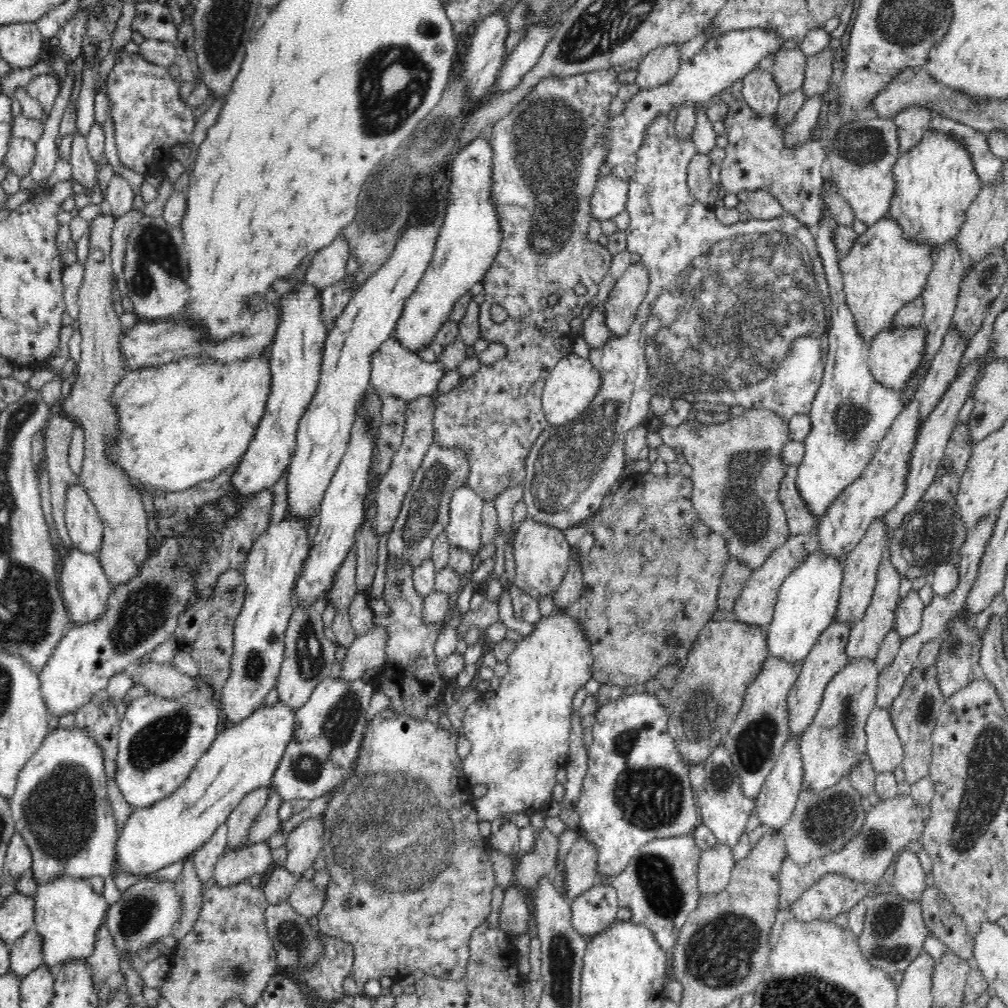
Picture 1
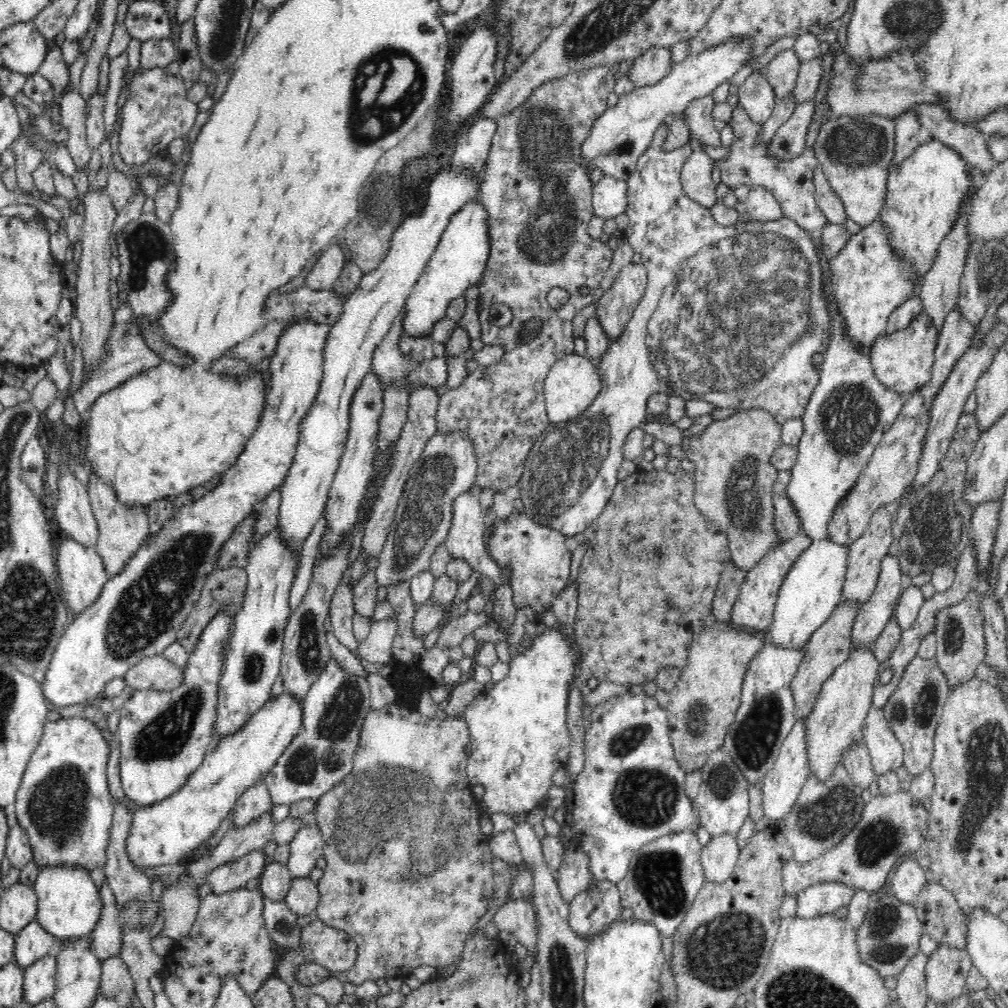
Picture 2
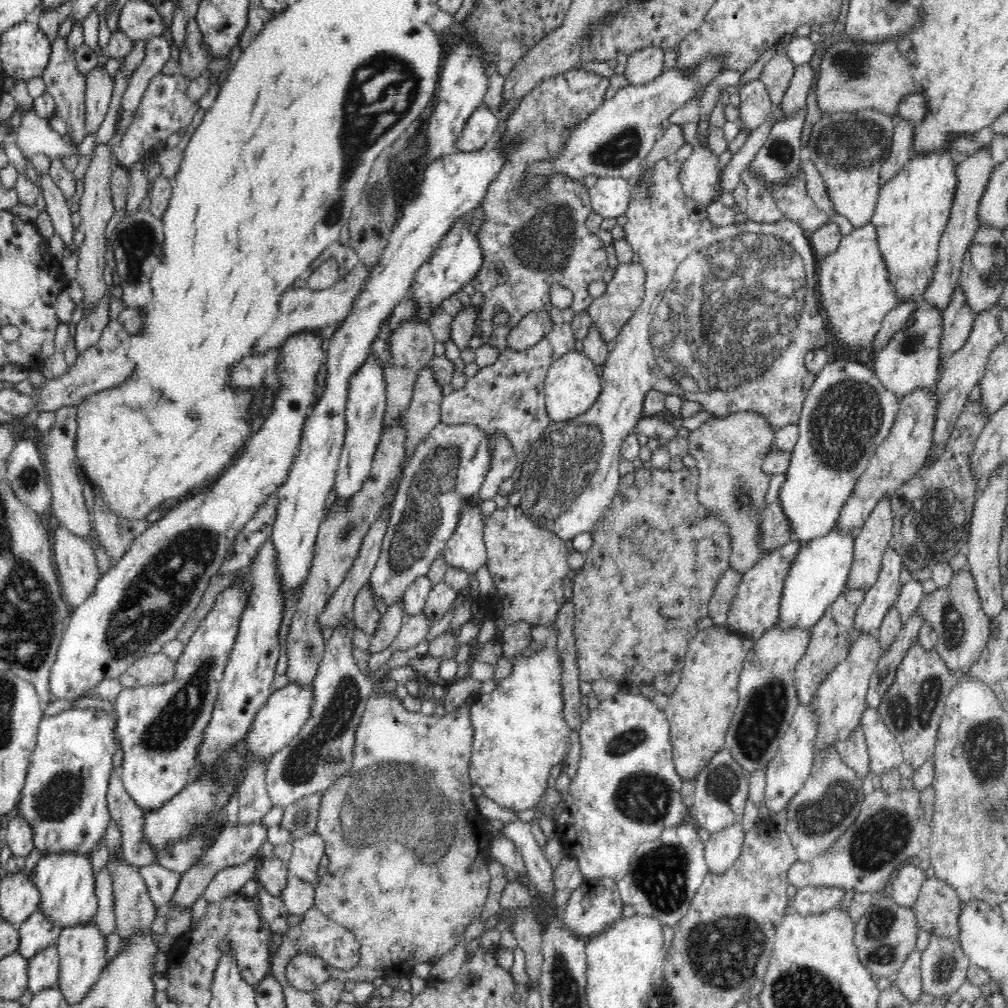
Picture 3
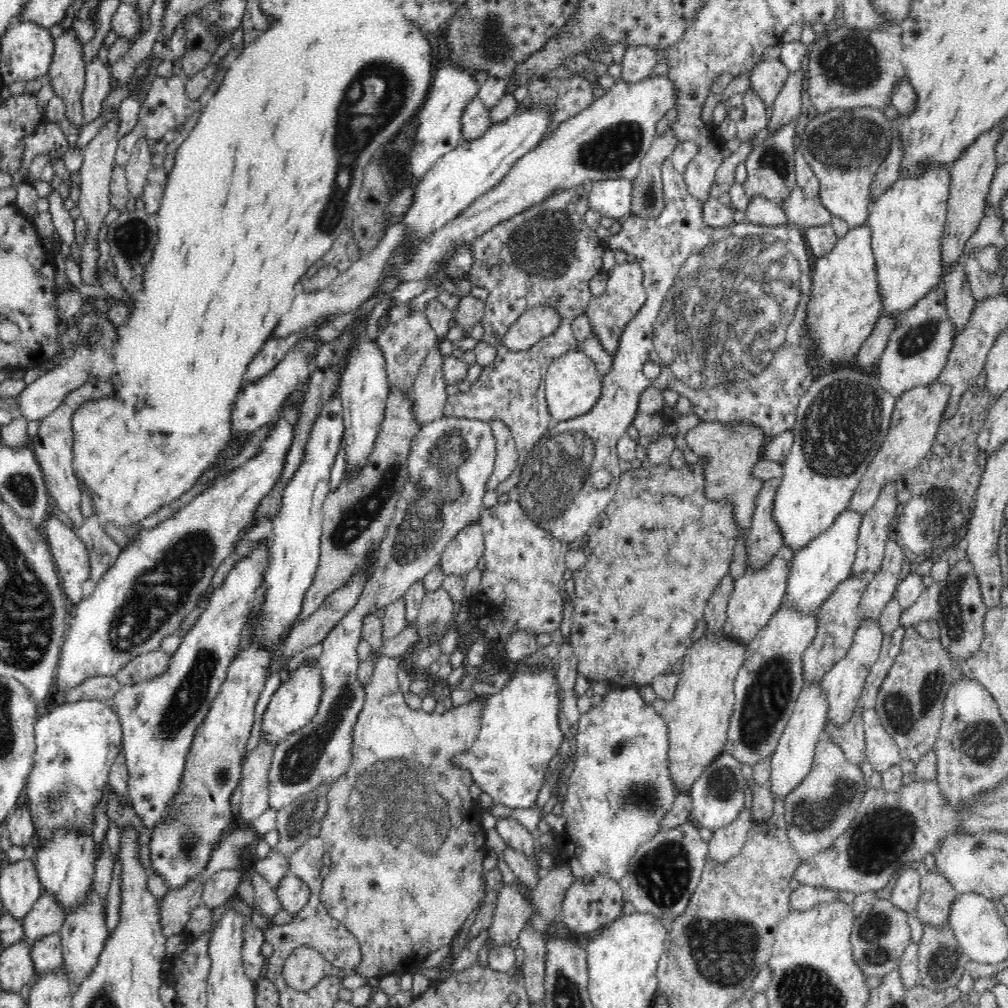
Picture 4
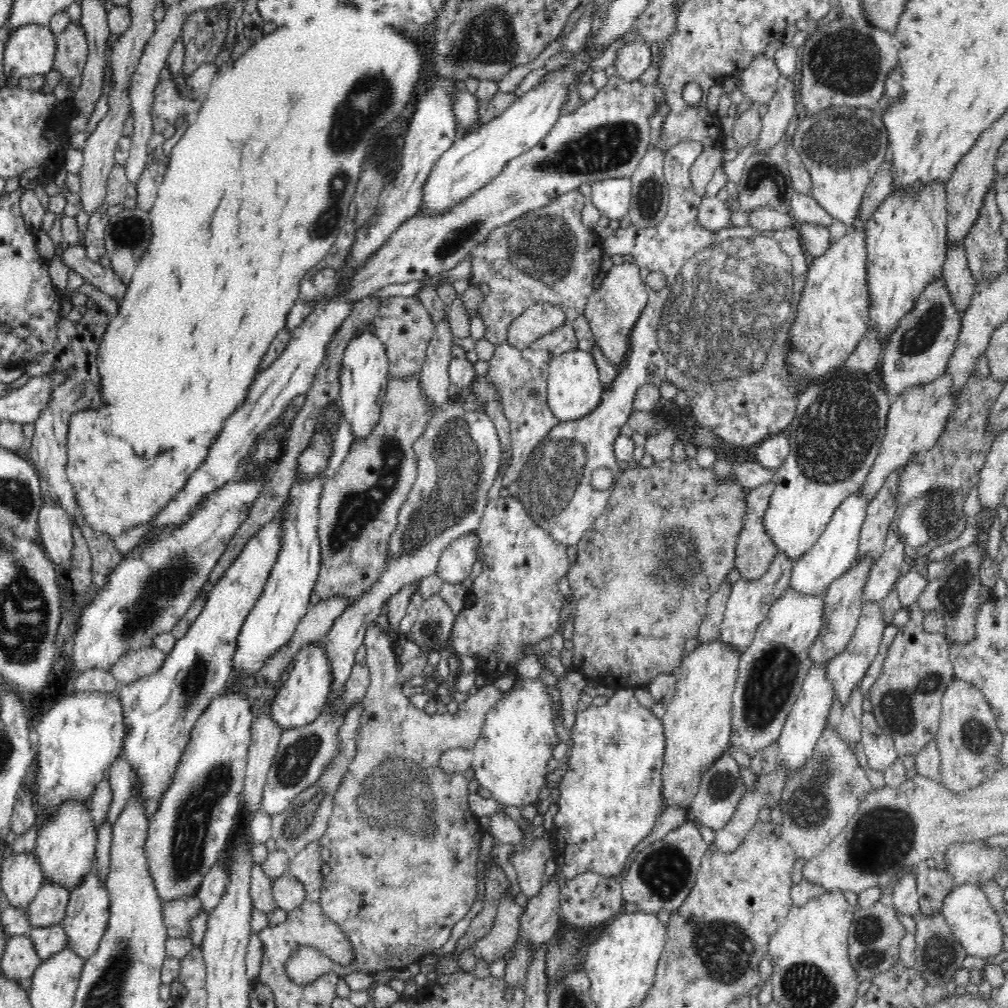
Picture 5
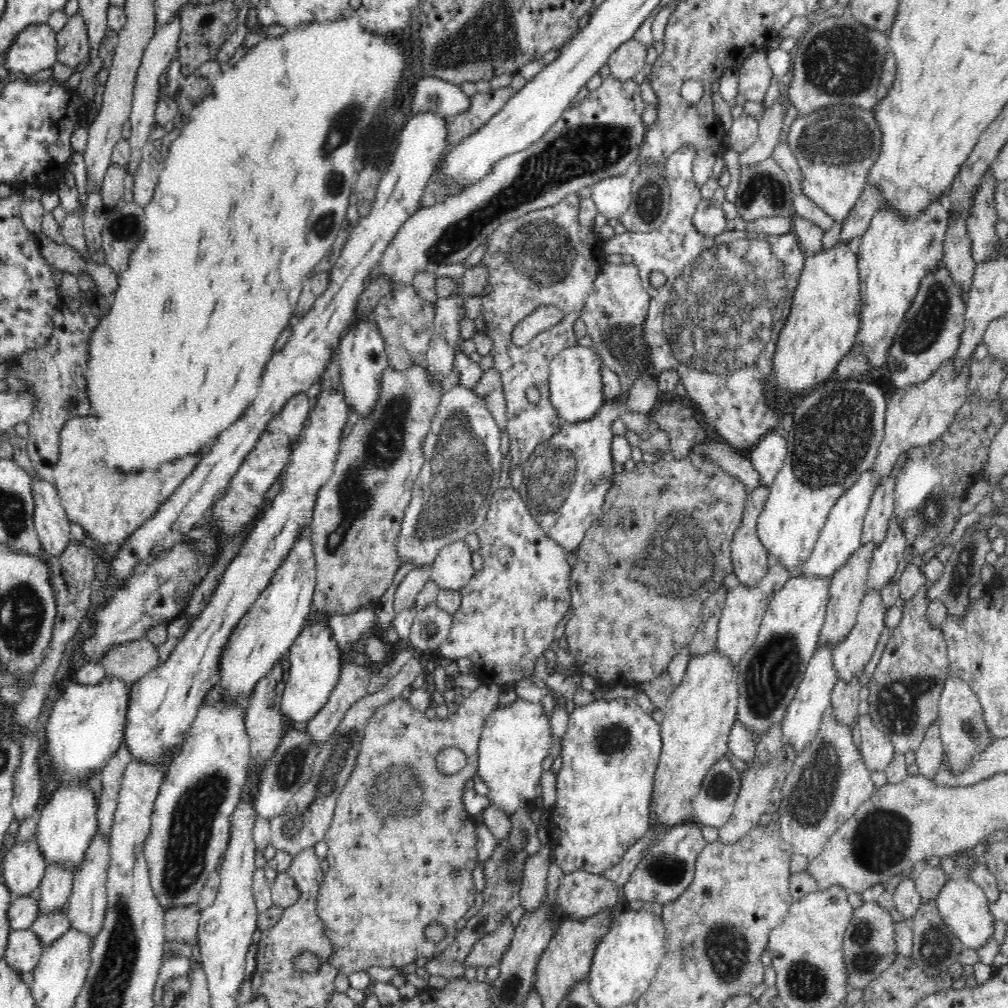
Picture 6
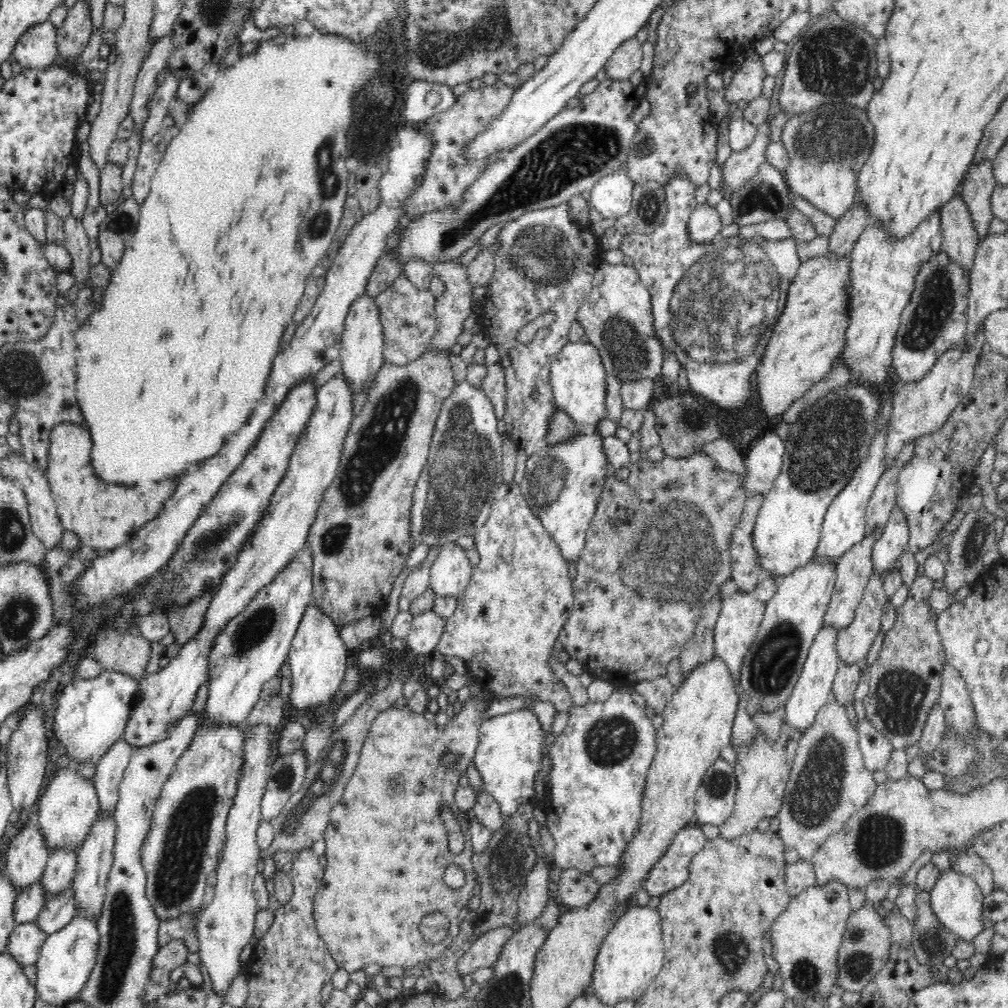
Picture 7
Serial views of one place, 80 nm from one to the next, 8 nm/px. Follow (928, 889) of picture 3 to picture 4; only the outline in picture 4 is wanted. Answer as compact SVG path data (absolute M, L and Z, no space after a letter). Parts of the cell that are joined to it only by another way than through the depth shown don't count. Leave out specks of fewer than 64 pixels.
M928 871L926 874L920 876L921 894L917 902L917 910L913 913L918 917L922 924L932 925L932 927L942 927L949 924L951 905L959 892L946 880L946 877L937 871Z

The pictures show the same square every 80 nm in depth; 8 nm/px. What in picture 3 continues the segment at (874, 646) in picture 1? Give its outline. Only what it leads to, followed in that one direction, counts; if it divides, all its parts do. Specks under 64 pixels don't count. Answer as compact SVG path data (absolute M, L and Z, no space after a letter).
M888 546L883 556L878 581L865 593L862 604L858 607L855 627L859 633L877 634L886 616L898 598L902 559L897 549Z

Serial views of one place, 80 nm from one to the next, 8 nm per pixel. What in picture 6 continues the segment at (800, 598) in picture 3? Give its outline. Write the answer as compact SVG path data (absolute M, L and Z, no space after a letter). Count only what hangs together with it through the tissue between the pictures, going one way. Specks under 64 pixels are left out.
M870 468L870 470L860 474L858 482L836 500L836 504L832 506L832 510L826 518L813 551L800 567L800 575L832 578L840 570L840 566L844 566L844 562L848 562L850 556L861 546L865 514L877 486L877 478L875 478L873 468Z

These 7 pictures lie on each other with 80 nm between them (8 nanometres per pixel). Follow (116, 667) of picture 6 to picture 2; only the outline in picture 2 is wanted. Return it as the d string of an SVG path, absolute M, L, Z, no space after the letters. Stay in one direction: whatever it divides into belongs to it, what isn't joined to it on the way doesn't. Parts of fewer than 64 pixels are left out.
M164 654L142 658L128 672L126 686L134 690L140 688L153 688L154 690L174 690L182 684L183 669L168 660Z

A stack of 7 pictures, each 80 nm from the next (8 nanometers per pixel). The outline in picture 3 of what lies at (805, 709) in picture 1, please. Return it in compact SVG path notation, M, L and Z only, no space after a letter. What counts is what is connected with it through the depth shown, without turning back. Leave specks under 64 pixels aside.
M844 588L840 596L826 608L824 616L811 628L806 652L798 661L793 678L799 704L810 704L820 683L836 668L839 662L847 657L852 642L858 638L859 631L855 627L855 618L864 596L865 592L863 590Z

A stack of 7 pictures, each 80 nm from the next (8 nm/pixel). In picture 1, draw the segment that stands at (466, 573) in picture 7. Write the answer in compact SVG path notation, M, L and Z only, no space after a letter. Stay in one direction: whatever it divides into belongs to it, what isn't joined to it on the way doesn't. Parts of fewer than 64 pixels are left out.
M468 485L458 487L449 504L449 523L445 533L450 546L476 554L481 546L484 500Z

